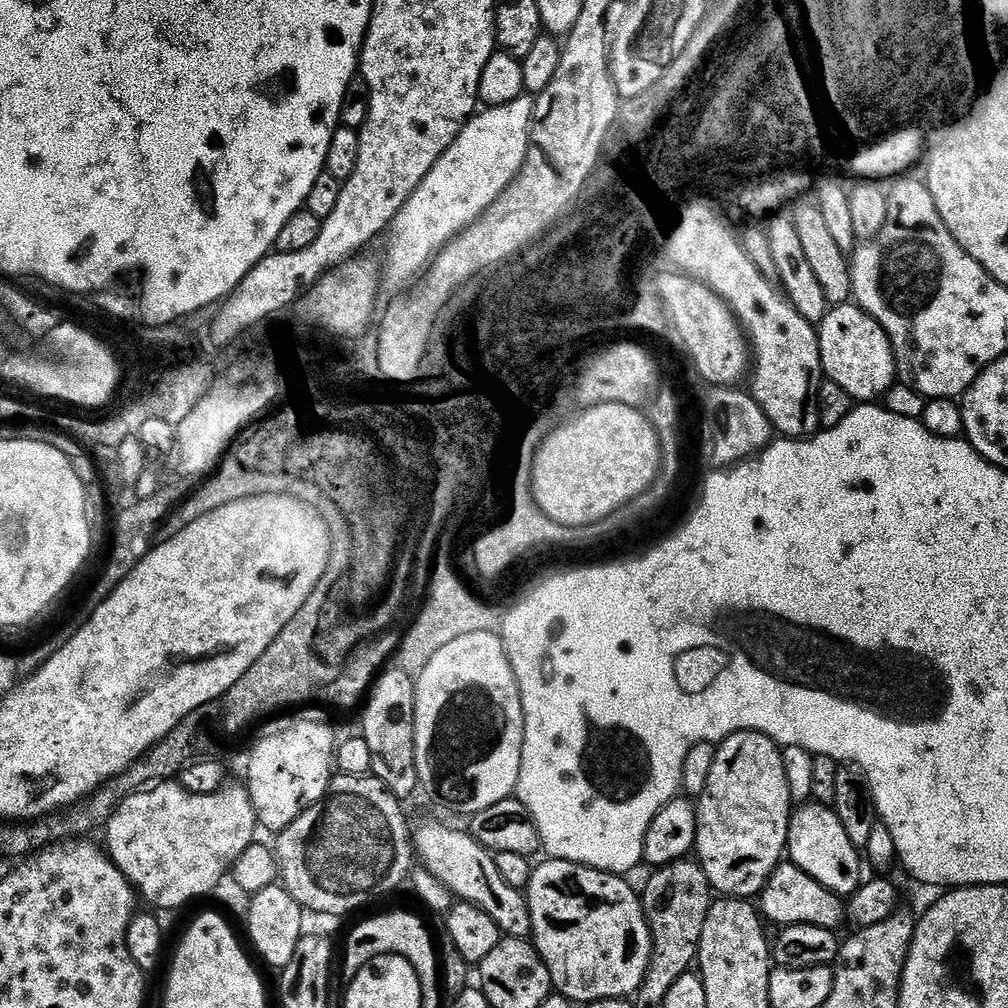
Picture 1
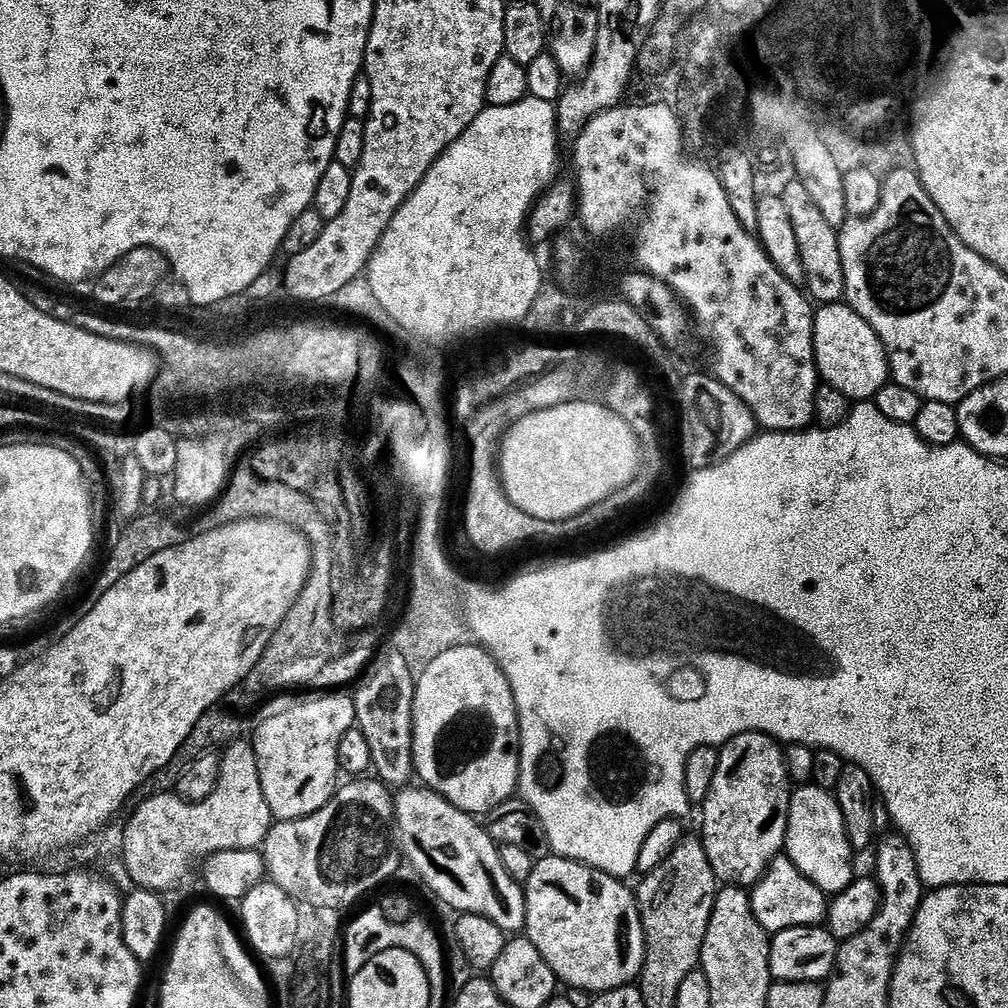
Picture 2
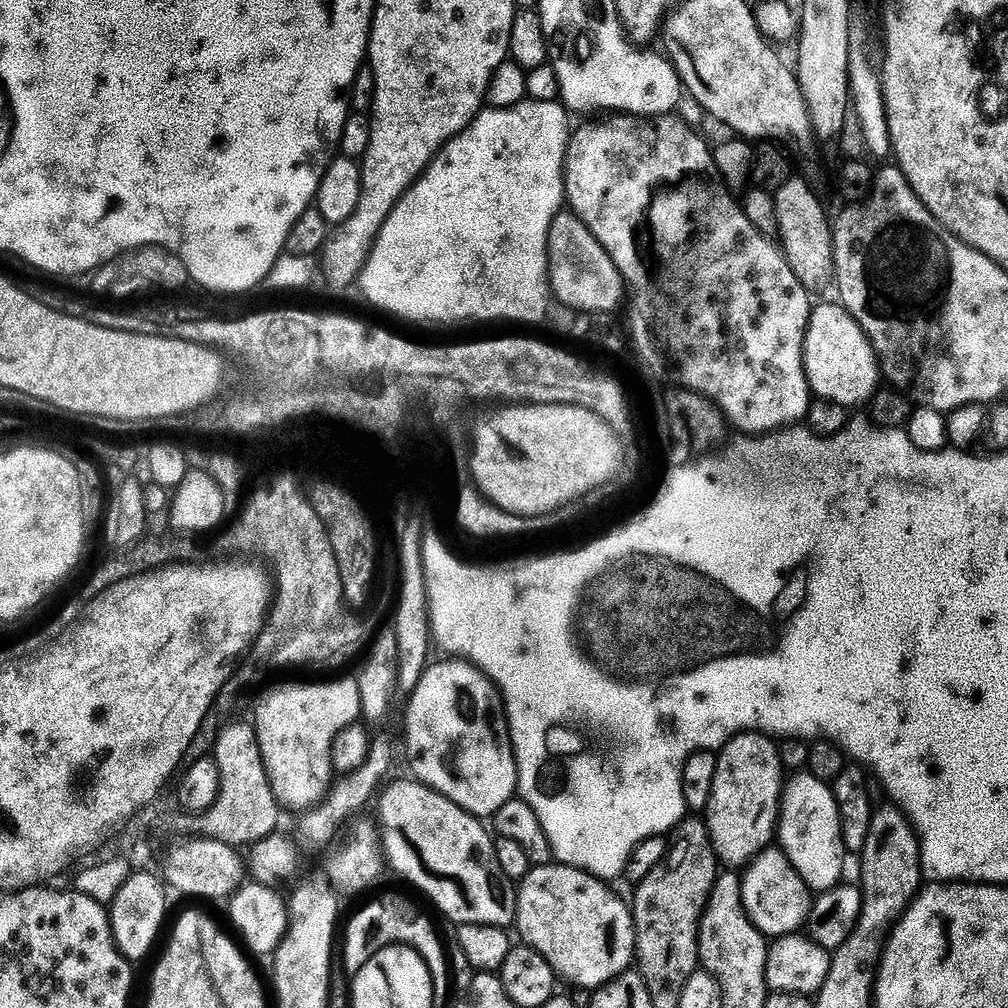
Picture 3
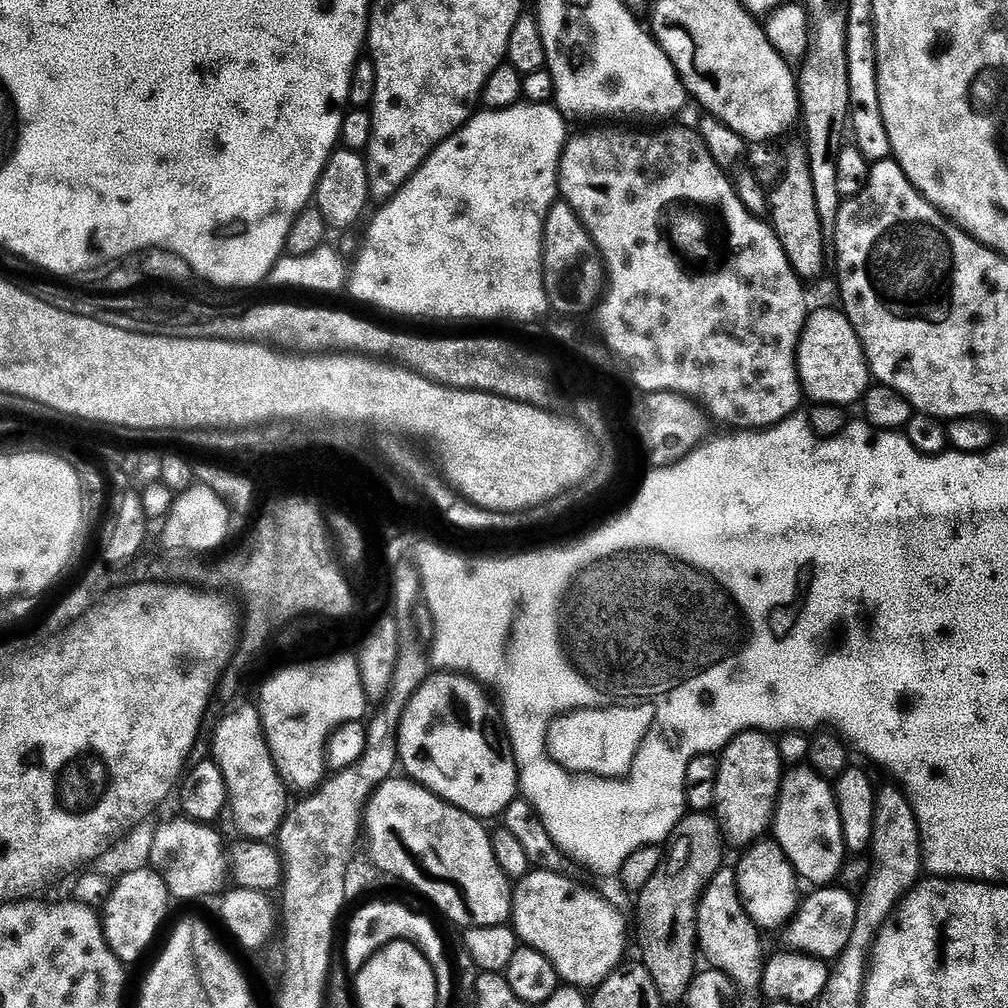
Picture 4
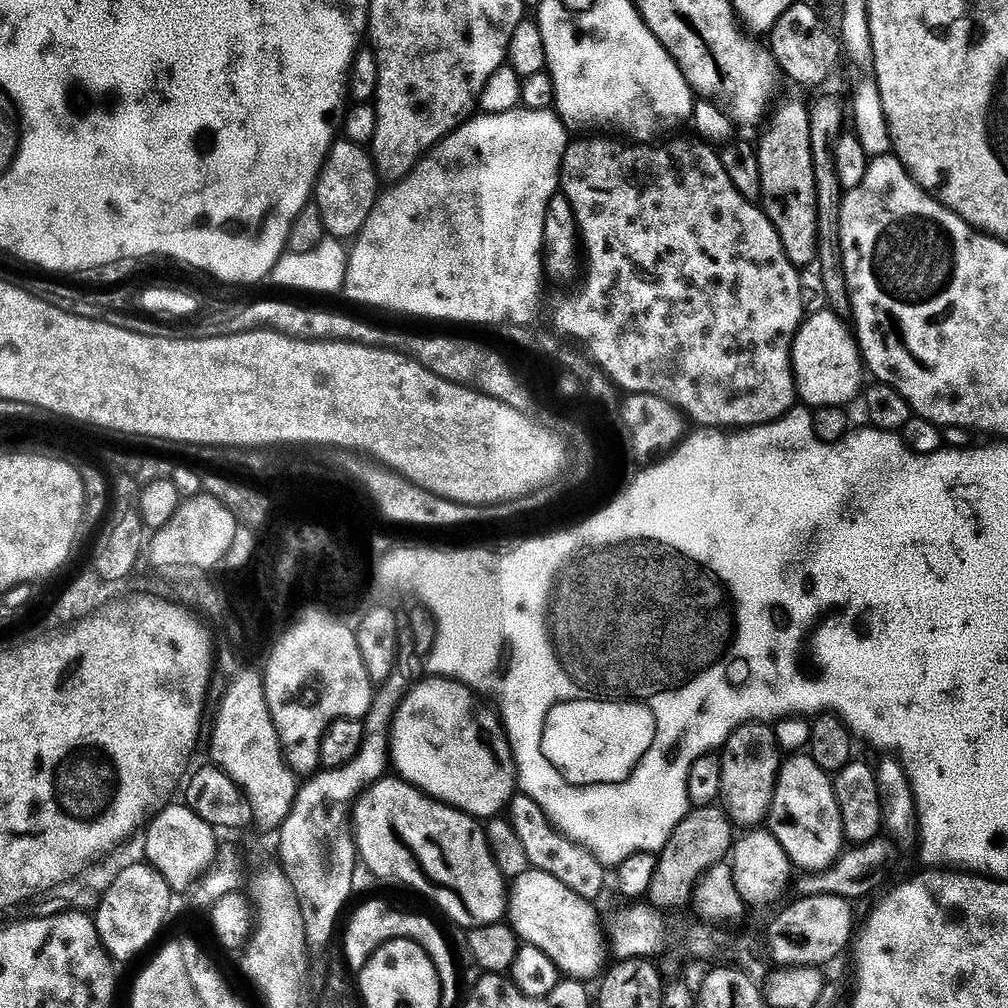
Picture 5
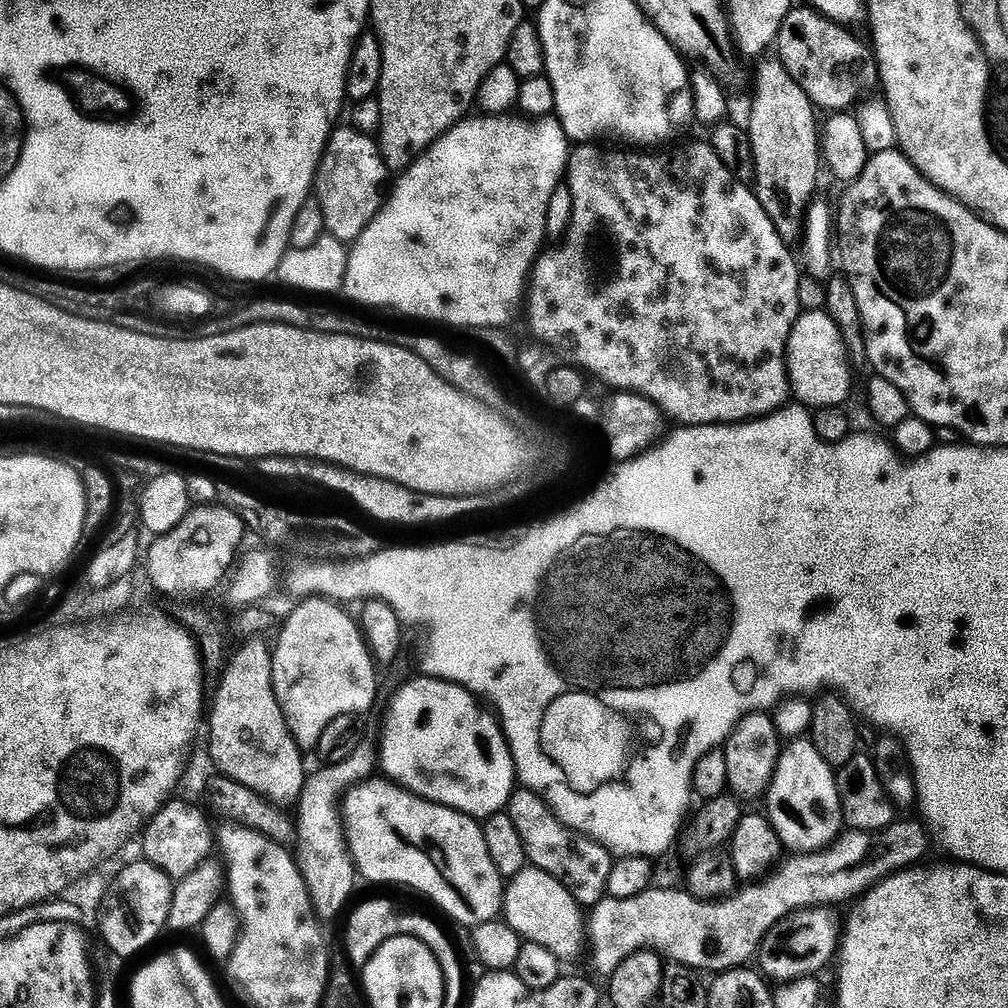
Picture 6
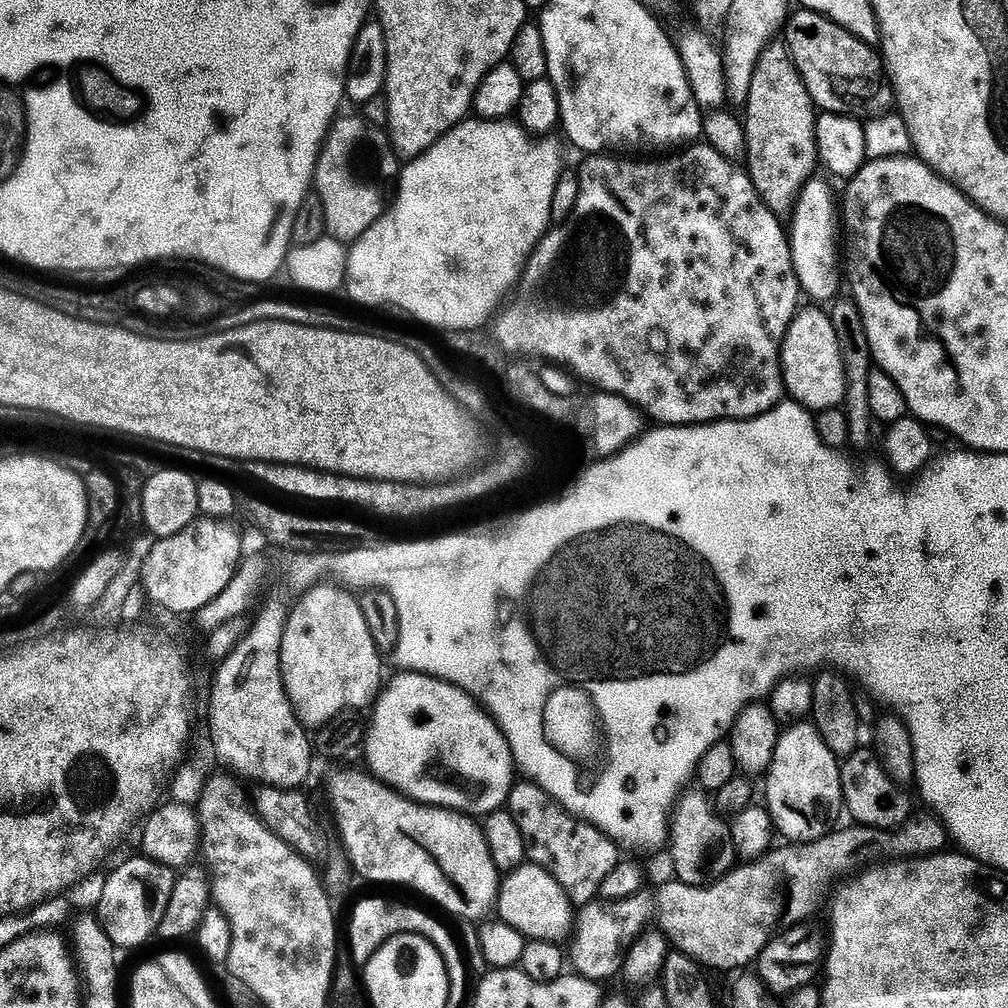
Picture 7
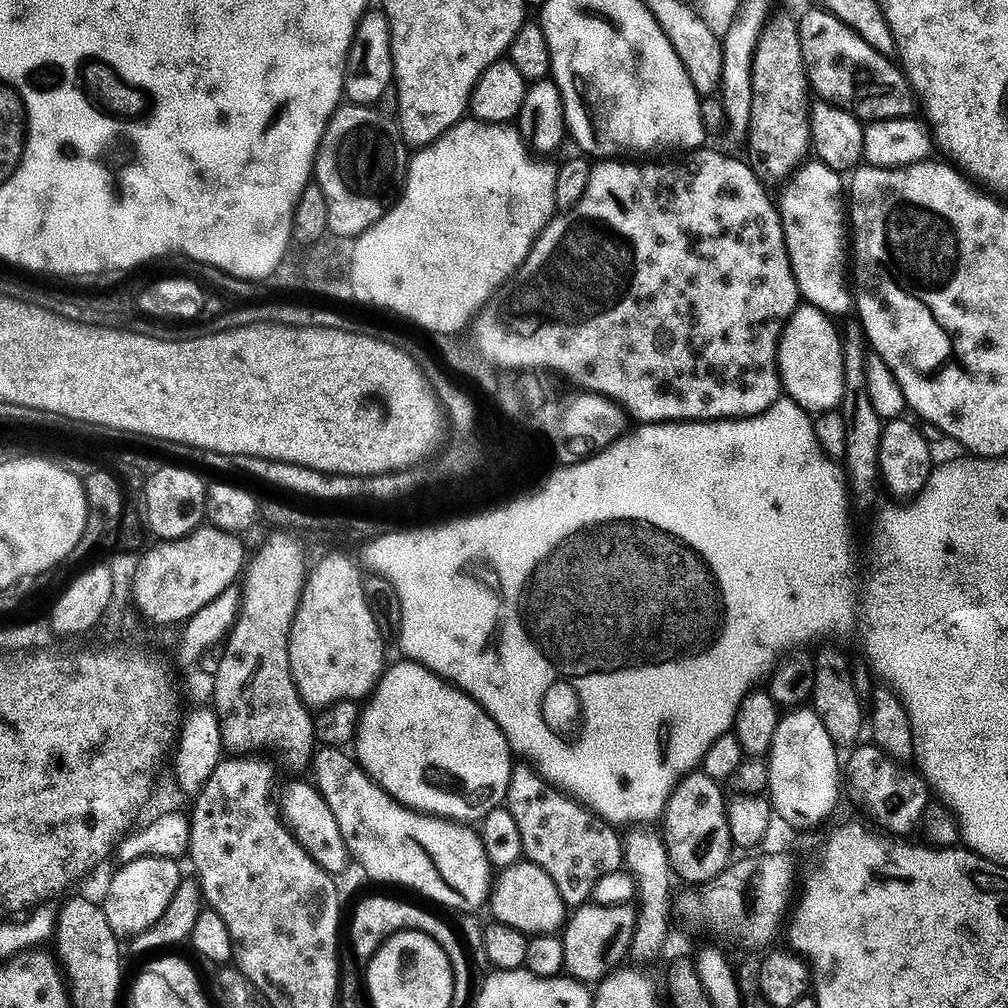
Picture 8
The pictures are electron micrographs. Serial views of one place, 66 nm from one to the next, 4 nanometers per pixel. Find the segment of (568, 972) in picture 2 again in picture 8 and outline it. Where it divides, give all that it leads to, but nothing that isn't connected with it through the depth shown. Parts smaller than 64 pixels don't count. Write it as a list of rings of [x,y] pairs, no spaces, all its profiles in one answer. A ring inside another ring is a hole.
[[[521,862],[512,868],[503,869],[495,881],[490,897],[490,909],[499,923],[523,932],[529,937],[551,936],[565,927],[570,912],[566,907],[562,894],[558,894],[558,886],[537,864]]]

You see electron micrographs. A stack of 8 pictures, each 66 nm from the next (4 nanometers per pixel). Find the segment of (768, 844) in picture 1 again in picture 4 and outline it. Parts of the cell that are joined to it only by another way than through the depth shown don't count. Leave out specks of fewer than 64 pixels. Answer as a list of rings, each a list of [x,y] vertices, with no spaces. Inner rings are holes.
[[[739,732],[719,753],[714,815],[723,839],[739,850],[765,839],[776,818],[780,781],[786,765],[780,757],[779,743],[767,732]]]

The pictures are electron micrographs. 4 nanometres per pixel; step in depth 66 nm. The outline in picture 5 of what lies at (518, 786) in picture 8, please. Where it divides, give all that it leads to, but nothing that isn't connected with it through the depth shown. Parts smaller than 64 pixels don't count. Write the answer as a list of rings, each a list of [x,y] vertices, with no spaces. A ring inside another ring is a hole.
[[[523,794],[513,795],[508,802],[506,818],[514,826],[518,839],[526,849],[529,869],[537,872],[545,872],[554,878],[558,878],[563,884],[568,884],[570,890],[586,898],[587,900],[599,901],[599,896],[604,892],[604,883],[610,880],[606,873],[606,866],[598,862],[592,852],[587,852],[580,844],[575,844],[560,829],[552,825],[552,820],[534,802],[534,798]]]

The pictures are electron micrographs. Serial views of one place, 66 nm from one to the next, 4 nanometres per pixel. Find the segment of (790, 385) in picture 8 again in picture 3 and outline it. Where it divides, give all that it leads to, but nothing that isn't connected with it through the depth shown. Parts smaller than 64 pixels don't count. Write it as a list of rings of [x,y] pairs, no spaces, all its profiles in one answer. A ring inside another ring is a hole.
[[[839,302],[817,303],[813,307],[804,339],[804,369],[809,389],[816,396],[842,402],[842,406],[850,410],[855,409],[855,404],[867,405],[882,380],[876,352],[868,335]]]

